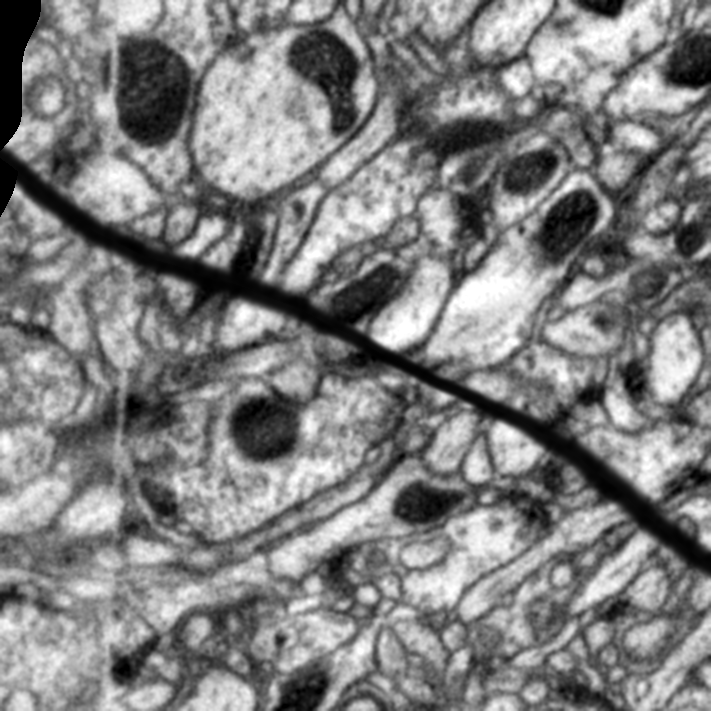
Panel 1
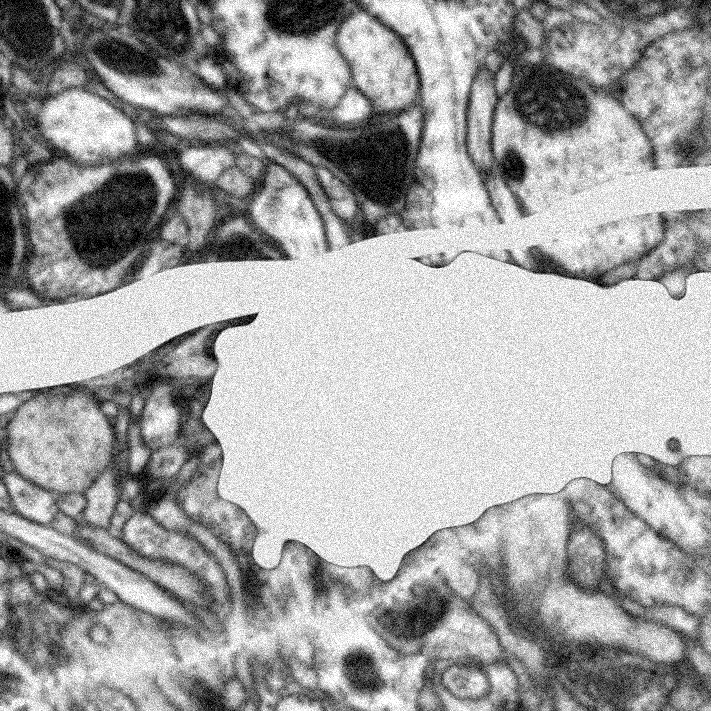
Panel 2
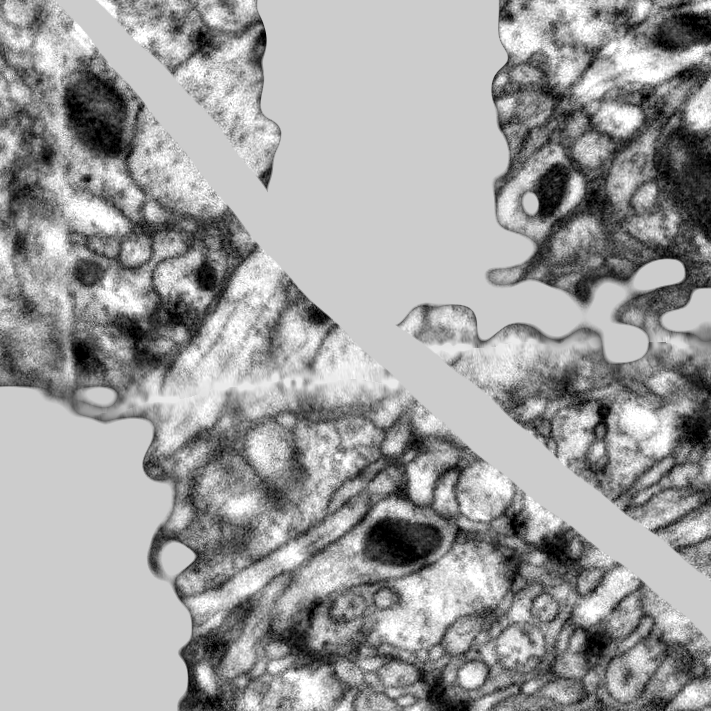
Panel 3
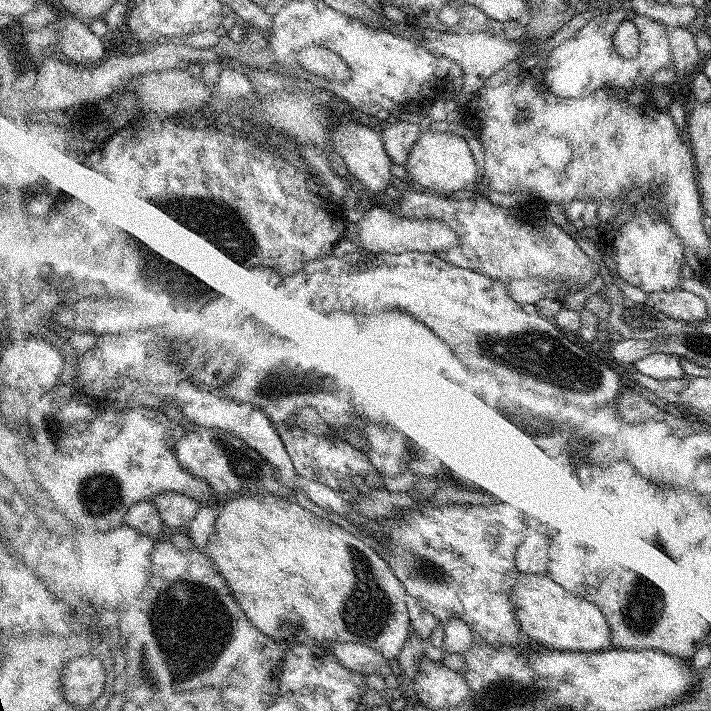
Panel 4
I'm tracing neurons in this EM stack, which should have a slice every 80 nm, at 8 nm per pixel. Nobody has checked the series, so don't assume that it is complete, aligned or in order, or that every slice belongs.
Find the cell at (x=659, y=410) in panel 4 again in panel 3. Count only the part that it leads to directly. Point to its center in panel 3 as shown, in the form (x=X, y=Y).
(x=594, y=149)

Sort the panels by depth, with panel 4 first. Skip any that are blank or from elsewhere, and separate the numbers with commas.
4, 1, 3, 2

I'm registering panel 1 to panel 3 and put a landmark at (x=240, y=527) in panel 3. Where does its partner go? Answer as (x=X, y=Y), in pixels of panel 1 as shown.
(x=271, y=476)

